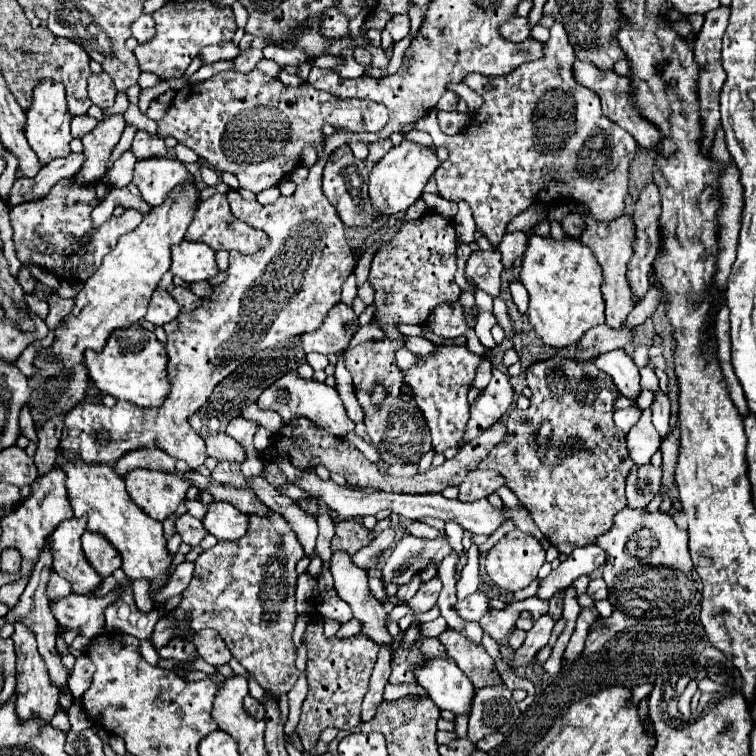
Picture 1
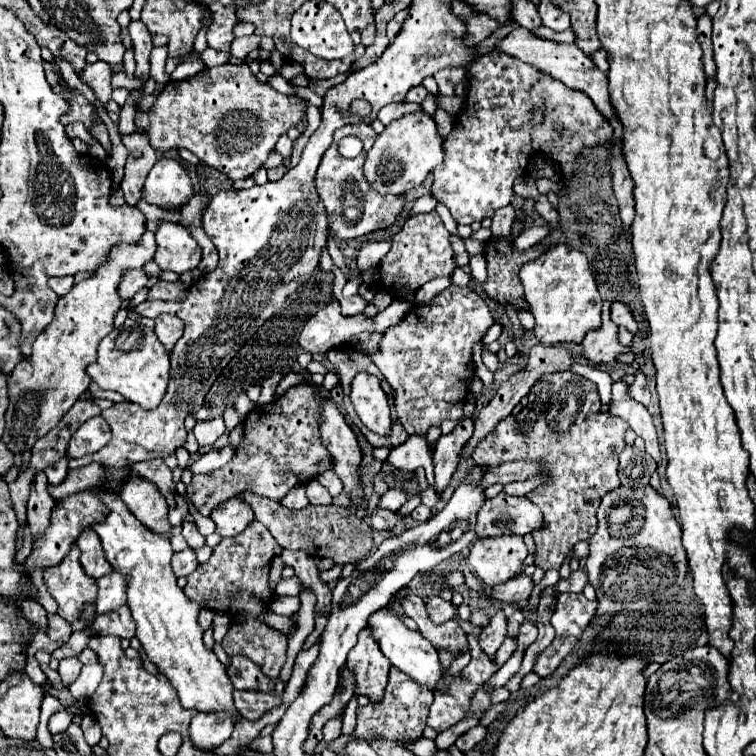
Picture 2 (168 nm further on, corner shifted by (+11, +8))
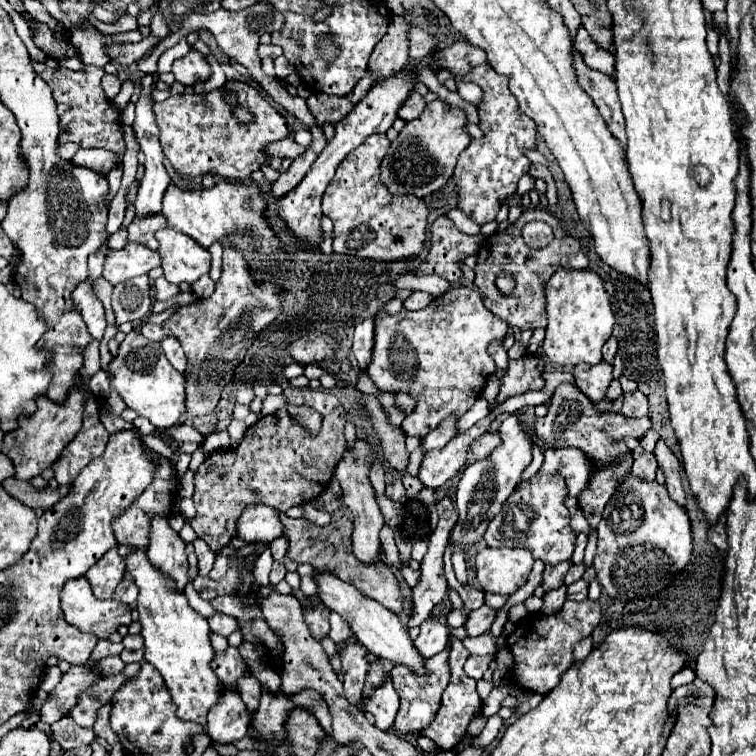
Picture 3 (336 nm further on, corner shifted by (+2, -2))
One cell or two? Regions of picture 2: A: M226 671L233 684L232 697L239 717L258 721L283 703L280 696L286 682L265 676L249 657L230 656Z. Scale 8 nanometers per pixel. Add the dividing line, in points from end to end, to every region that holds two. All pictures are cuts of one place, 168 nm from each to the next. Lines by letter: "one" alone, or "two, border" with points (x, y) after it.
A: two, border (234, 690), (254, 689), (279, 696)

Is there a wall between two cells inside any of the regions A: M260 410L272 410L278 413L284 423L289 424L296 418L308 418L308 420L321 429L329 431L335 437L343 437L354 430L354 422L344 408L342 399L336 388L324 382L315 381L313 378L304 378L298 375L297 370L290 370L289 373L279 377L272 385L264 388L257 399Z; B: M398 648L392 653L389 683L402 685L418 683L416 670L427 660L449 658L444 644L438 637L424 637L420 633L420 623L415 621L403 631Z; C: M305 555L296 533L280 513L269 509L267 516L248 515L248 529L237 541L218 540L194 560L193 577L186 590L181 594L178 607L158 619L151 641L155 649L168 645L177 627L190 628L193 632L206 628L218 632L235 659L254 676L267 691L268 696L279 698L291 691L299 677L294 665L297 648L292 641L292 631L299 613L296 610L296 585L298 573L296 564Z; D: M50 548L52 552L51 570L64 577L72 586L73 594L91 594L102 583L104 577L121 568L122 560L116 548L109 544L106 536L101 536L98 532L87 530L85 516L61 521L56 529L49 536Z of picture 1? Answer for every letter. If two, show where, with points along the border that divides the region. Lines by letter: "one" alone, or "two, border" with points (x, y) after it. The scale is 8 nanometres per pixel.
A: one
B: one
C: one
D: two, border (87, 530), (80, 537), (82, 552), (87, 562), (102, 578)

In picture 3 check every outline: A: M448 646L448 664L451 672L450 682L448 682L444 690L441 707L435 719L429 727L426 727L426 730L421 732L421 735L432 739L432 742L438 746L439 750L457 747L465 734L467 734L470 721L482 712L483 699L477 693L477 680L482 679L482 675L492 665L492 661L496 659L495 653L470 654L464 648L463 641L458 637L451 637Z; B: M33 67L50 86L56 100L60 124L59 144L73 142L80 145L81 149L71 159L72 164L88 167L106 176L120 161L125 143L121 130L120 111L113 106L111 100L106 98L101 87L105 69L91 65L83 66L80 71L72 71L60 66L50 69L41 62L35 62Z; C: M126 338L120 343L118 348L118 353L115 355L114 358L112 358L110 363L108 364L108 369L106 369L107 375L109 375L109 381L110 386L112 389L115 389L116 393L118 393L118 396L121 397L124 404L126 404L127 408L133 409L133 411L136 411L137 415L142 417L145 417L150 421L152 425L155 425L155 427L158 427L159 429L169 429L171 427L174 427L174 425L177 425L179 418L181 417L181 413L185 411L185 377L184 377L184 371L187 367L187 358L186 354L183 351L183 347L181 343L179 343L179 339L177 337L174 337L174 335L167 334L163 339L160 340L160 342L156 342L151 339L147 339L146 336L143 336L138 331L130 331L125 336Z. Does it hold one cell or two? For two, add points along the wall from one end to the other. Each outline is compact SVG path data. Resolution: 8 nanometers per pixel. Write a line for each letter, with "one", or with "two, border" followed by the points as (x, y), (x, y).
A: two, border (471, 654), (465, 660), (464, 669), (476, 680)
B: two, border (81, 148), (101, 147), (113, 151), (119, 157)
C: two, border (160, 342), (159, 344), (167, 361), (182, 373)

